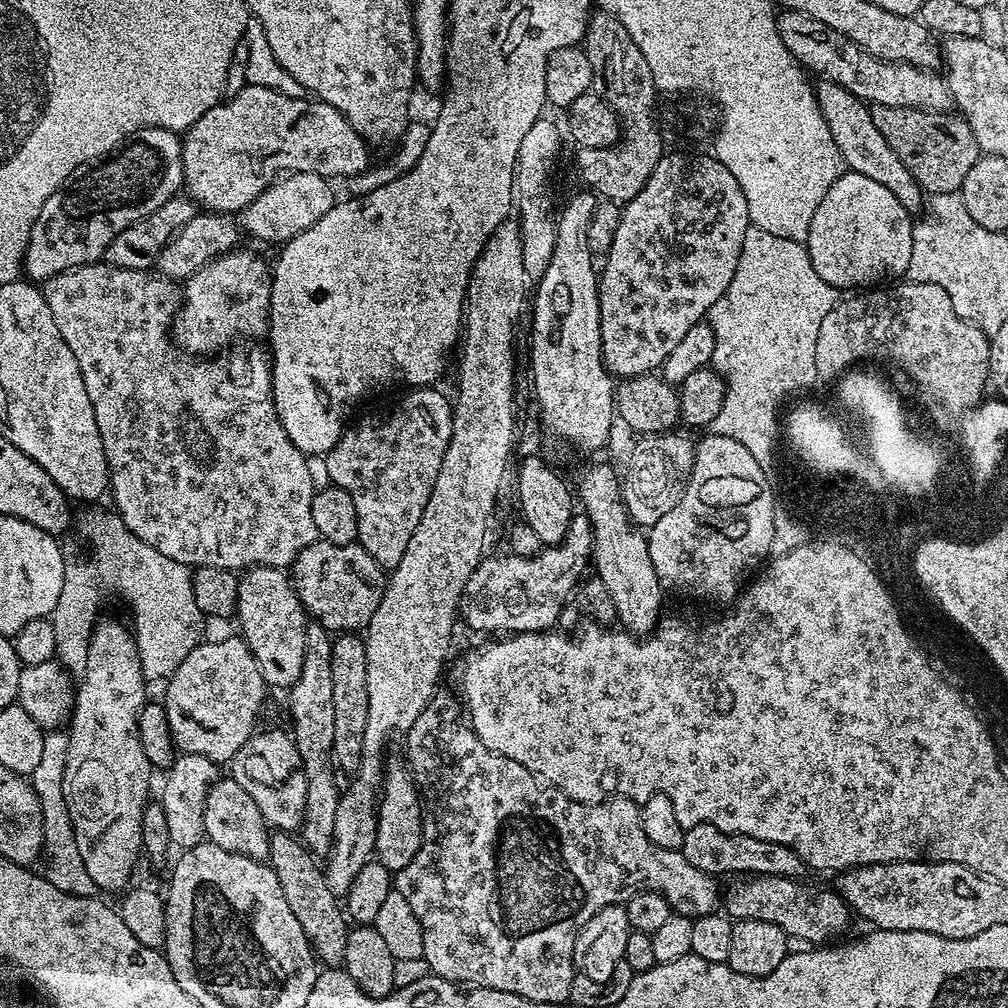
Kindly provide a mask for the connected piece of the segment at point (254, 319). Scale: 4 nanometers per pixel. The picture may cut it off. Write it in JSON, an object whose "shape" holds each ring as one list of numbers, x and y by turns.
{"shape":[[245,246,237,247,202,266,182,284,178,328,183,351,188,354,216,354,235,336,261,336,268,330,272,273,270,264]]}

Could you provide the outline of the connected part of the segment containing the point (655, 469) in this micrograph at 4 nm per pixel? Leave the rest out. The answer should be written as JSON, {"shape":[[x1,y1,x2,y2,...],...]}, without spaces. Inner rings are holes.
{"shape":[[676,430,644,434,637,439,630,464,622,472,624,504,637,525,656,524,662,514,670,514,670,510,674,510,674,506,682,498,684,487,692,477,695,461,696,449,693,441,679,436]]}

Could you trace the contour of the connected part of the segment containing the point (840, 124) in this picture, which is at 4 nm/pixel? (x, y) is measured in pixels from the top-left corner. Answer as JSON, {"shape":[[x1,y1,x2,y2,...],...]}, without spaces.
{"shape":[[821,79,819,83,814,88,816,101,822,110,822,118,826,118,826,126,830,126,830,138,834,138,834,146,838,146,845,165,851,171,866,174,866,178,871,178,873,182,886,186,886,190,890,190,890,194,894,194,894,198,898,198,898,202,902,202,902,206,907,208,909,213,919,213,922,208,920,184,911,176,898,155,894,154,887,145,878,127,874,126,871,107,854,94,850,94,850,90,834,82]]}

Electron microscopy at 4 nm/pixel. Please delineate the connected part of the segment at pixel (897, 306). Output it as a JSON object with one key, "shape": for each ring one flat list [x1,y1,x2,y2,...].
{"shape":[[896,282,891,286,880,286,875,290,864,290,859,294,852,294,849,300,841,299,832,309,830,314,826,314,826,318,822,318,822,326,818,331,817,352,820,356,836,356,836,360,850,360,854,366,859,365,862,360,868,360,871,356,881,356,884,360,889,360,892,364,897,364,906,375,912,379,912,384,916,387,916,392,920,395,920,400,932,412,941,412,944,416,961,416,963,417,972,408,975,408,981,401,985,399,984,387,987,389,990,384,988,375,988,359,990,358,989,337,969,320,964,320,954,310,954,302,950,302,950,294,946,294,946,290,942,290,942,286,931,284,930,282]]}

